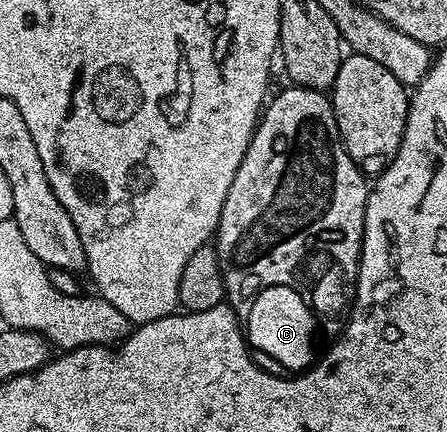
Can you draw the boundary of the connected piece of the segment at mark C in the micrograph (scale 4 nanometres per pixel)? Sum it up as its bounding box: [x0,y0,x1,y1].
[245,287,319,372]

